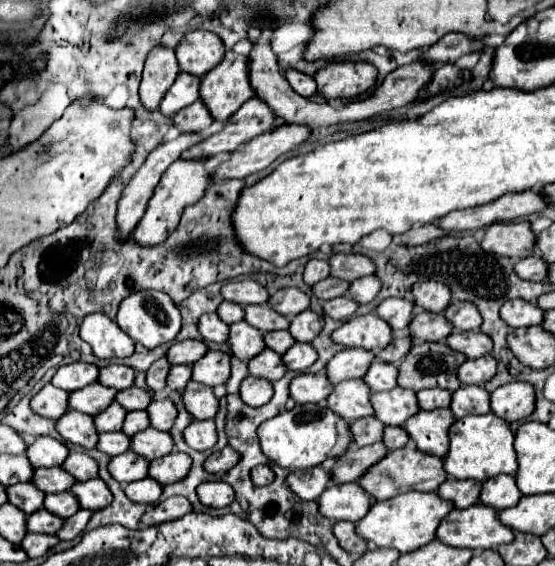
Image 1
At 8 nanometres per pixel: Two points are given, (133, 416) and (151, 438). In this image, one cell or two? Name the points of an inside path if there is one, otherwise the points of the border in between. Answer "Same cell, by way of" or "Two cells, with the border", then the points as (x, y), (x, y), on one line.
Two cells, with the border (131, 438), (134, 435), (136, 435), (136, 433), (139, 433), (140, 431), (145, 431), (148, 427), (151, 426)

